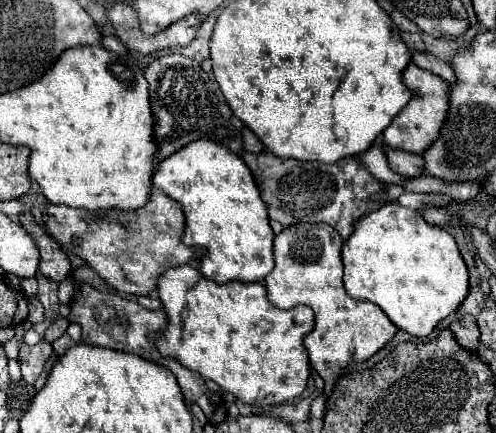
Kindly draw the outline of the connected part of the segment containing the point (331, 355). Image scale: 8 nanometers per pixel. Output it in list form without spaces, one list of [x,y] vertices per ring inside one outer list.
[[[327,225],[287,227],[279,235],[275,235],[275,269],[263,281],[267,299],[273,305],[307,305],[313,309],[315,327],[309,335],[305,335],[303,345],[309,353],[311,367],[325,381],[325,395],[333,391],[337,377],[345,371],[347,365],[367,361],[397,333],[397,327],[377,305],[369,301],[355,301],[343,289],[341,245],[341,235]]]

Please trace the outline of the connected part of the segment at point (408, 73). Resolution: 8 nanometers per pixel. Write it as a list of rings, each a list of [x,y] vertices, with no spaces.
[[[409,63],[405,67],[405,71],[401,73],[401,79],[403,79],[403,85],[407,89],[411,89],[413,97],[405,105],[405,109],[393,119],[393,123],[383,131],[383,141],[385,141],[385,145],[389,145],[393,149],[403,149],[403,151],[421,155],[437,139],[437,133],[441,131],[441,125],[445,121],[447,103],[449,103],[449,99],[447,99],[449,83],[443,81],[439,75],[433,75],[433,73],[417,67],[415,63]]]

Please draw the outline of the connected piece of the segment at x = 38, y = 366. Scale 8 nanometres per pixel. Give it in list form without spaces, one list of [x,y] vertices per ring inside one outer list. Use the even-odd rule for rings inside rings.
[[[23,323],[13,327],[13,331],[15,331],[15,339],[19,341],[19,357],[17,357],[17,361],[21,365],[21,375],[23,375],[25,381],[35,383],[35,379],[43,371],[45,361],[53,353],[53,347],[47,341],[39,341],[33,347],[23,345]]]

